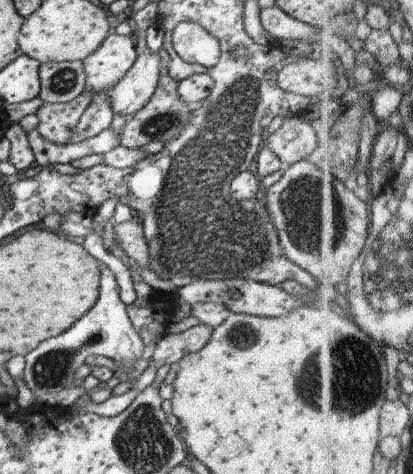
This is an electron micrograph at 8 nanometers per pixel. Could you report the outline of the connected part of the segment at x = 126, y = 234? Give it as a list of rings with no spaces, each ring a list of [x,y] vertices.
[[[134,218],[114,226],[115,241],[121,245],[128,257],[134,259],[140,268],[149,269],[150,252],[140,219]]]

